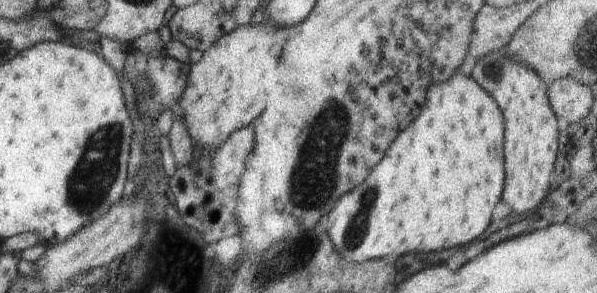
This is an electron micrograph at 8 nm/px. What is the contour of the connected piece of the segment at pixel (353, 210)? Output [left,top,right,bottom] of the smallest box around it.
[323,73,504,263]

